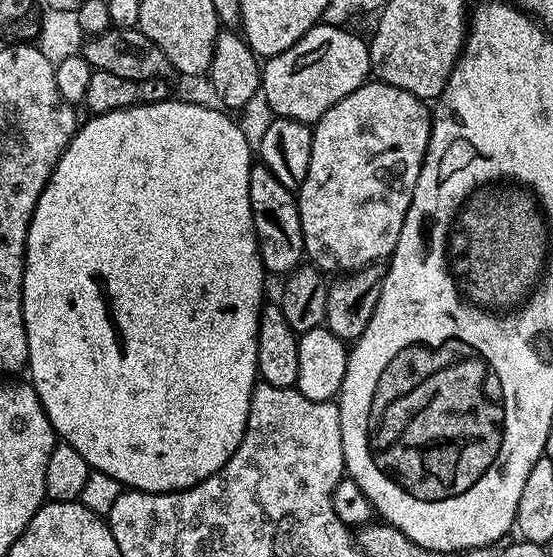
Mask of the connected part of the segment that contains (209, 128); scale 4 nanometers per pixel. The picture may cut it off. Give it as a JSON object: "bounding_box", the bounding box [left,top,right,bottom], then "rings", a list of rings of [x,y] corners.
{"bounding_box":[23,99,265,493],"rings":[[[168,99],[161,103],[149,103],[130,105],[117,111],[108,113],[96,113],[88,116],[88,121],[76,128],[73,139],[67,145],[67,150],[61,155],[45,191],[41,191],[41,199],[37,199],[37,207],[33,211],[33,219],[29,223],[27,232],[27,253],[25,259],[25,271],[23,272],[23,322],[27,332],[29,343],[29,355],[27,363],[29,366],[30,384],[34,385],[35,393],[39,397],[41,407],[49,419],[49,423],[55,428],[58,440],[64,445],[73,447],[73,451],[81,454],[81,459],[91,465],[92,470],[105,475],[113,475],[120,485],[127,489],[136,489],[142,493],[176,493],[182,489],[191,489],[197,483],[209,479],[237,451],[241,439],[245,435],[245,427],[249,419],[249,403],[259,377],[257,367],[257,331],[259,330],[259,315],[263,312],[265,298],[263,298],[263,277],[265,270],[263,260],[259,254],[257,235],[253,227],[253,211],[249,207],[249,171],[253,164],[253,149],[246,142],[242,134],[240,122],[230,112],[222,108],[210,109],[209,107],[198,106],[197,103],[189,103],[180,99]]]}

